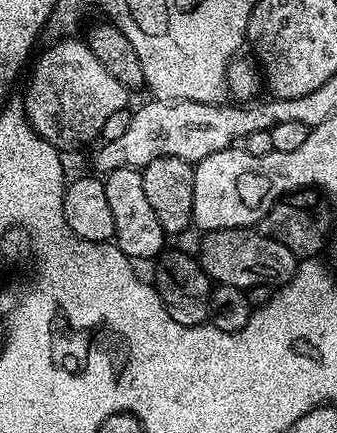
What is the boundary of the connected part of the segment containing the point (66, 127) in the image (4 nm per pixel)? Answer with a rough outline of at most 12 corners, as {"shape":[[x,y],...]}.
{"shape":[[86,40],[34,62],[27,118],[60,151],[98,138],[129,90]]}

